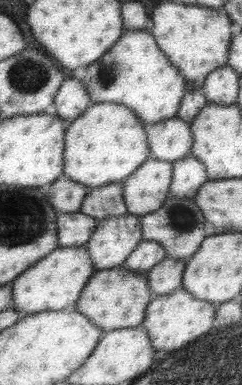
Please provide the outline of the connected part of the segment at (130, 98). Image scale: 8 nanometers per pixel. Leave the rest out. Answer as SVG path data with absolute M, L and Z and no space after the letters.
M146 29L124 31L119 40L115 41L115 44L101 58L87 65L87 74L81 82L86 86L93 103L119 104L131 112L135 112L135 116L144 125L153 125L174 118L178 114L182 98L187 92L186 78L173 66L173 63L159 48L155 37Z

